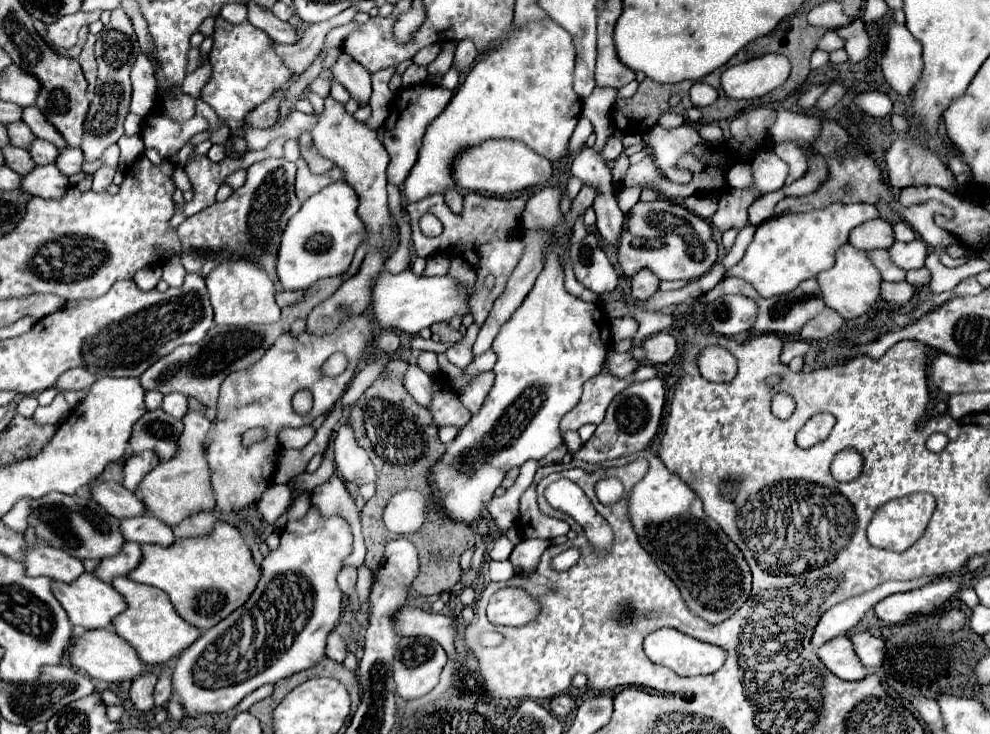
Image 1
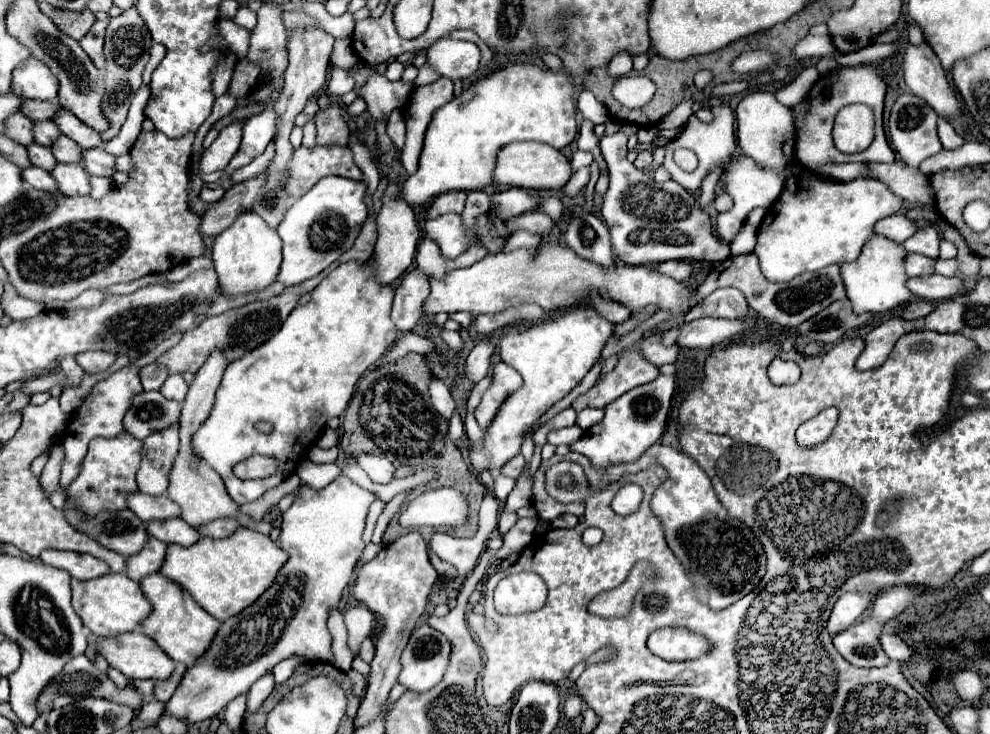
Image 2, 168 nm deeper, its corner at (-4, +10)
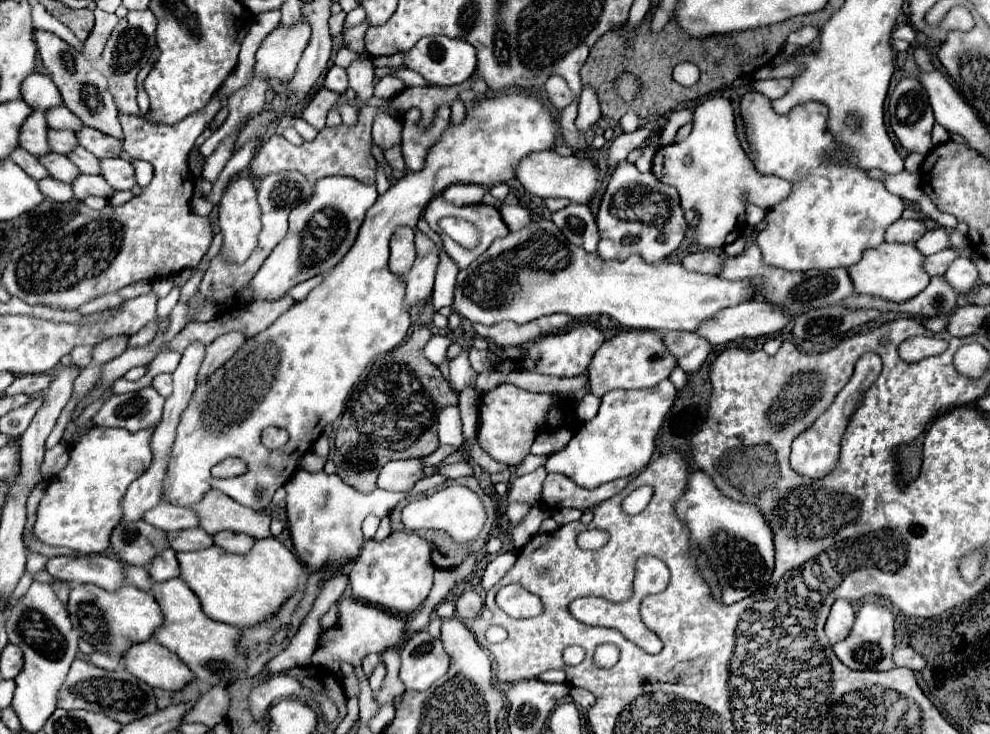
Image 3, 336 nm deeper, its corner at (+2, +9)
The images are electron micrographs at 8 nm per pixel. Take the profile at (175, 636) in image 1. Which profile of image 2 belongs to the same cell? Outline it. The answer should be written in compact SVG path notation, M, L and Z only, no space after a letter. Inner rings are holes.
M162 574L144 576L140 580L140 588L152 604L152 614L148 614L146 622L140 622L142 634L152 638L172 660L192 666L208 650L220 622L212 618L208 612L204 612L184 588L180 588L176 582Z

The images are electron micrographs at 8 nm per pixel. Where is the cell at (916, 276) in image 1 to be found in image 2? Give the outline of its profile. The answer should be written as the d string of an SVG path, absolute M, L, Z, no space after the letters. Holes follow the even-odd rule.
M938 258L936 260L936 274L942 274L942 276L954 276L956 274L956 260L944 260L944 258Z

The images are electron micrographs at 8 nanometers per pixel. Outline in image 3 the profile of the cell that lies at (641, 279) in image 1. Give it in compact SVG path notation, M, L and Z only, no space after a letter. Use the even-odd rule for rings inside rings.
M698 251L682 259L682 265L688 271L698 271L698 273L720 273L724 263L726 263L724 255L716 251Z

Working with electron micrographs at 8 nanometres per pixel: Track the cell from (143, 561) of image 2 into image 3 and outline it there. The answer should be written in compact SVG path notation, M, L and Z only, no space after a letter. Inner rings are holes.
M168 549L162 555L158 555L152 563L150 563L150 575L156 583L174 579L180 575L180 567L178 567L178 559L176 559L176 551Z

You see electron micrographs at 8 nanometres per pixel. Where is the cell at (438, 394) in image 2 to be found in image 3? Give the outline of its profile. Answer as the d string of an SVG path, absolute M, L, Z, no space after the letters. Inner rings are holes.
M446 407L442 409L438 417L438 437L442 445L450 445L454 449L464 445L464 435L462 435L462 421L460 421L460 411L458 407Z

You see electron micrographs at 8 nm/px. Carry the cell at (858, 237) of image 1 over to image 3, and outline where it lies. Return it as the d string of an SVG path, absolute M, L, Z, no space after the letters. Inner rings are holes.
M898 219L892 223L886 231L886 241L888 243L916 243L924 233L926 225L918 219Z

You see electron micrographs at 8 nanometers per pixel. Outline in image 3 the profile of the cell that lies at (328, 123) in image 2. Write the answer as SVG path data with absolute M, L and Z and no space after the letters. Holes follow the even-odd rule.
M320 89L318 93L316 93L316 97L310 101L310 105L304 109L304 113L302 113L302 119L304 121L308 121L310 125L314 125L316 129L324 129L324 125L326 125L326 115L328 115L328 111L334 107L334 103L338 101L338 93L334 93L334 91L330 91L330 89Z

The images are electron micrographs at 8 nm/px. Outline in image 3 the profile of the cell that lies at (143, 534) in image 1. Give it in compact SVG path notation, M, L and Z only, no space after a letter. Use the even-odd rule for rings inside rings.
M200 527L188 531L172 531L168 533L168 541L174 551L198 551L214 545L214 539Z

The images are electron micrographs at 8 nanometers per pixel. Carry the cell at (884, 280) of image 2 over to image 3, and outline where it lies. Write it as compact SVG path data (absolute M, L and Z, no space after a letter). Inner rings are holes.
M882 243L880 247L866 251L862 261L848 267L848 273L852 277L856 293L880 295L888 301L902 303L902 301L908 301L914 295L918 295L930 283L930 275L926 275L922 263L924 263L924 255L914 245Z

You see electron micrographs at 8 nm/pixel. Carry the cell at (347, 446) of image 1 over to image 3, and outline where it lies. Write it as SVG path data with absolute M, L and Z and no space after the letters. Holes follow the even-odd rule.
M406 459L406 461L392 461L380 469L378 487L386 491L410 491L416 481L424 477L424 463L422 459Z

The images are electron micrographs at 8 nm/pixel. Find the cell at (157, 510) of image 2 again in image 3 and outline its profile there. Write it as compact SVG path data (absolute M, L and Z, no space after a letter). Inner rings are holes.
M162 501L158 507L150 509L144 515L144 521L148 521L150 525L154 525L162 531L184 531L184 529L194 529L200 525L196 511L176 507L166 501Z

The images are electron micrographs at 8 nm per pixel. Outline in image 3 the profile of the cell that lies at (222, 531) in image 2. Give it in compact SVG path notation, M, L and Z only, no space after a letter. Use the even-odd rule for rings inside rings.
M220 531L214 535L214 543L220 545L222 549L230 553L248 553L254 545L254 537L242 535L242 533L232 533L232 531Z

